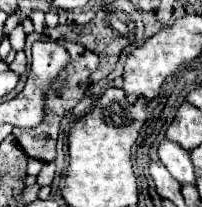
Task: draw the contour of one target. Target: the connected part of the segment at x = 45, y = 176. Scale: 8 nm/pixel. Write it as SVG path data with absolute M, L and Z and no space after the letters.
M52 162L44 164L42 170L40 170L40 174L36 176L36 182L38 182L40 186L48 186L48 184L52 184L52 180L54 180L54 170L56 170L56 166L54 166Z

